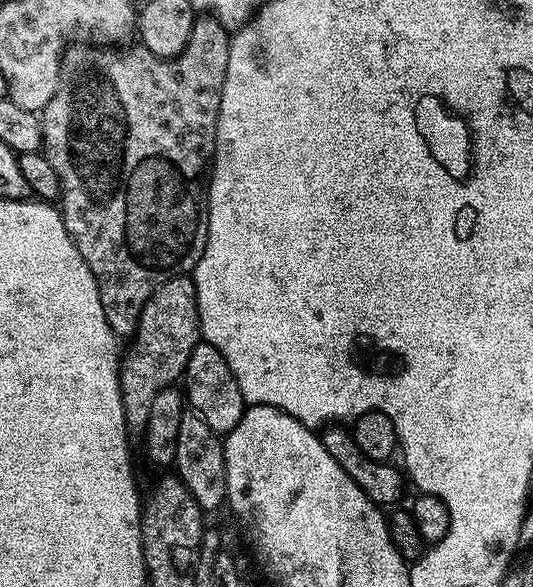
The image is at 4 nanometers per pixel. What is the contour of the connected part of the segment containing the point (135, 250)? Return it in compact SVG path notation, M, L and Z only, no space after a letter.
M214 17L207 18L197 18L186 49L182 49L182 53L174 59L159 59L154 53L150 53L150 49L142 45L125 46L123 49L117 49L112 45L104 45L104 48L69 46L62 60L60 88L42 112L42 133L44 134L42 151L47 155L50 165L54 165L54 173L58 173L60 182L58 210L64 216L64 224L78 253L82 253L88 268L96 274L98 293L102 297L102 313L106 313L106 321L117 337L135 335L136 323L140 319L148 298L173 275L191 272L200 260L200 254L203 253L206 245L208 236L206 176L209 174L216 150L216 122L220 112L222 89L226 81L230 42L229 31Z

